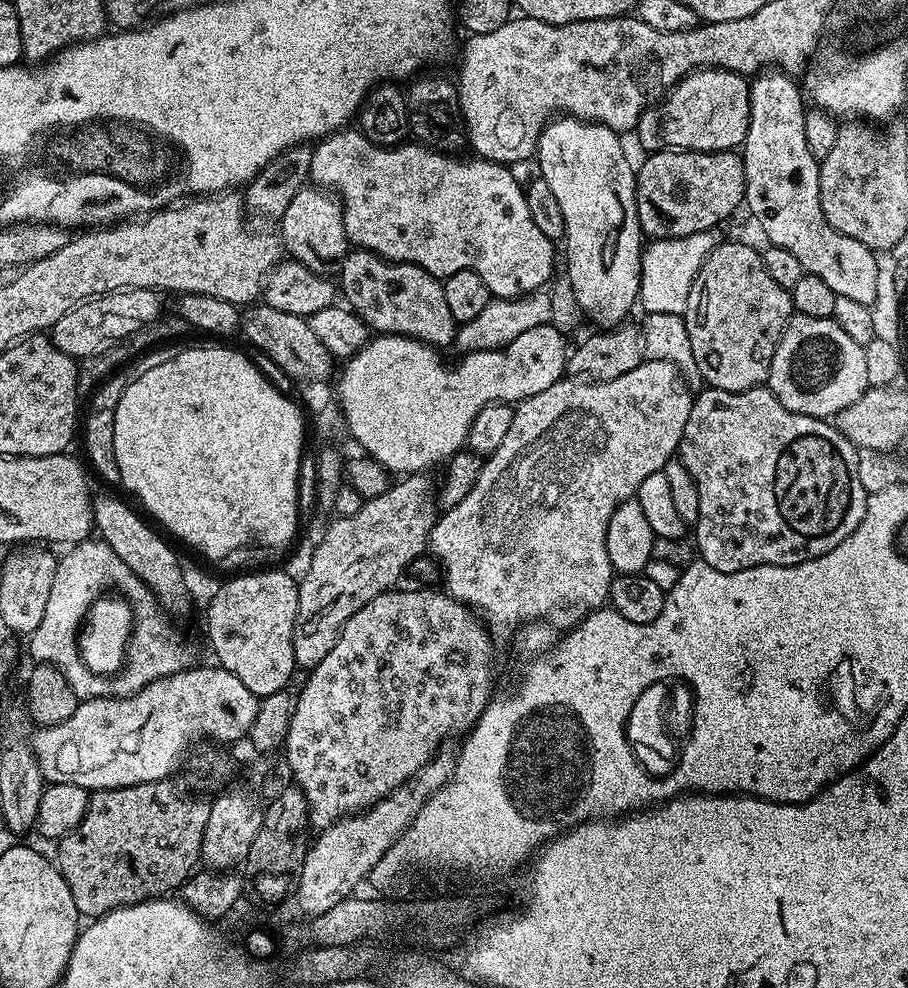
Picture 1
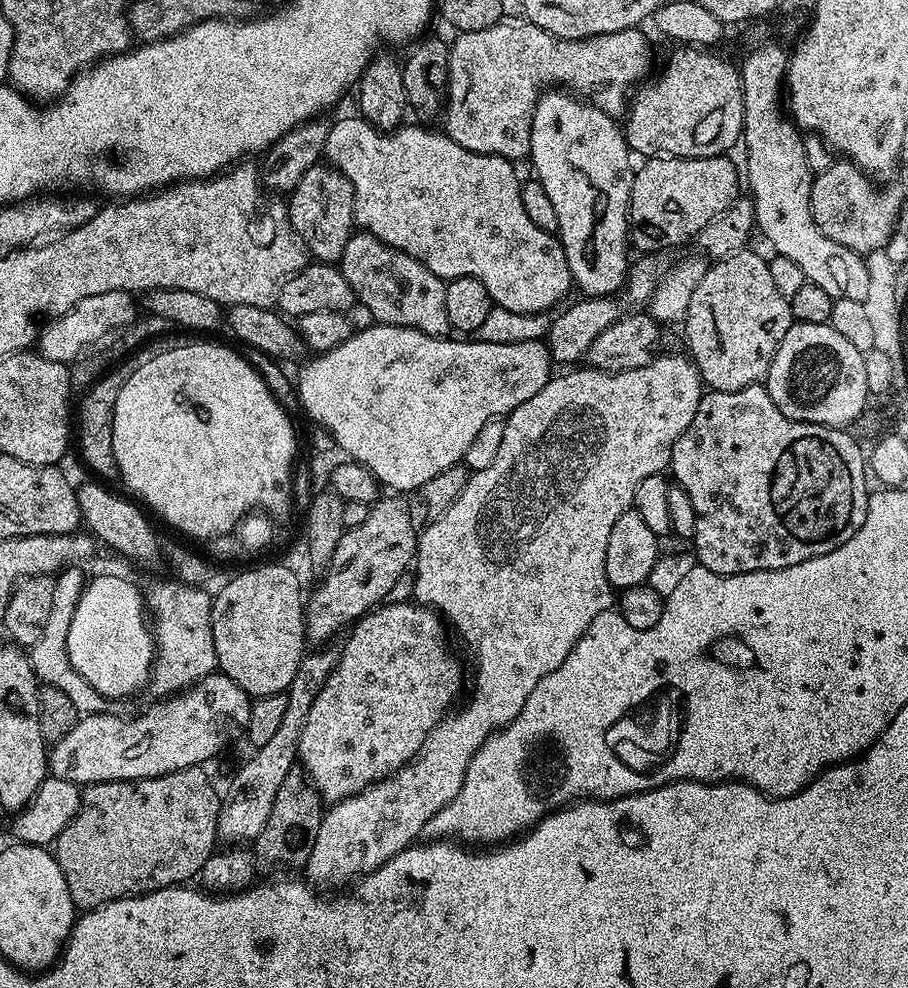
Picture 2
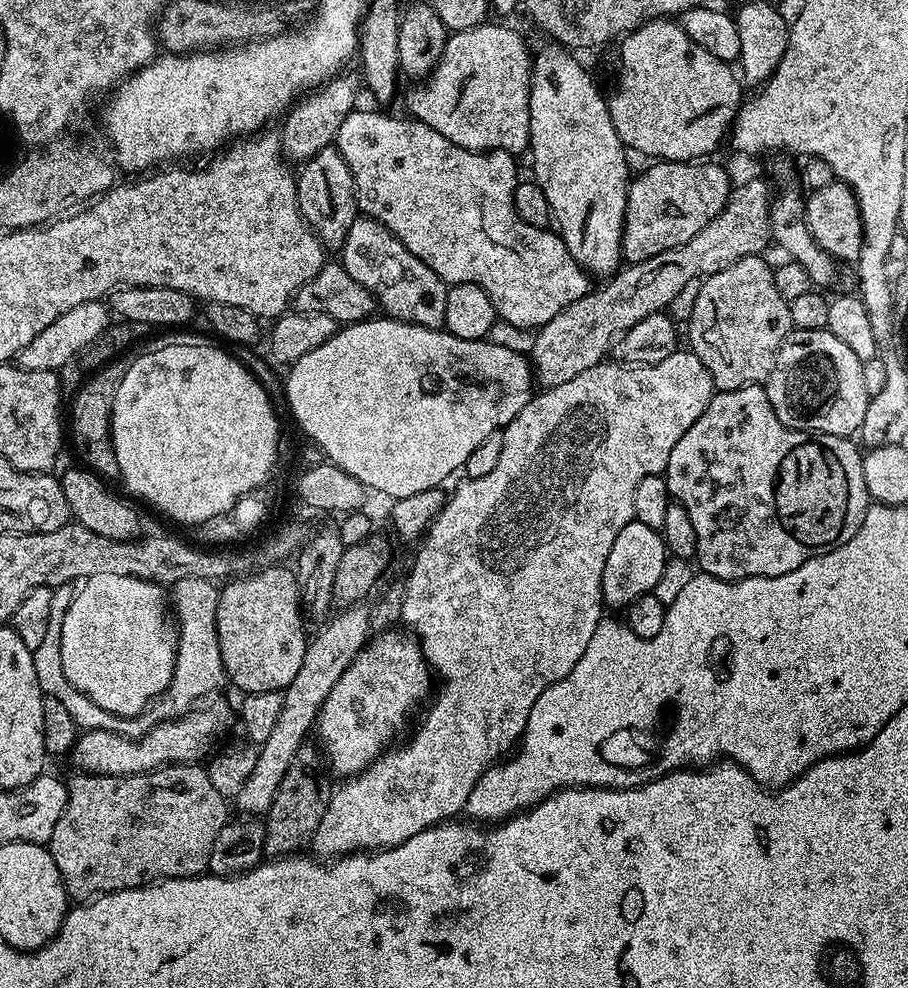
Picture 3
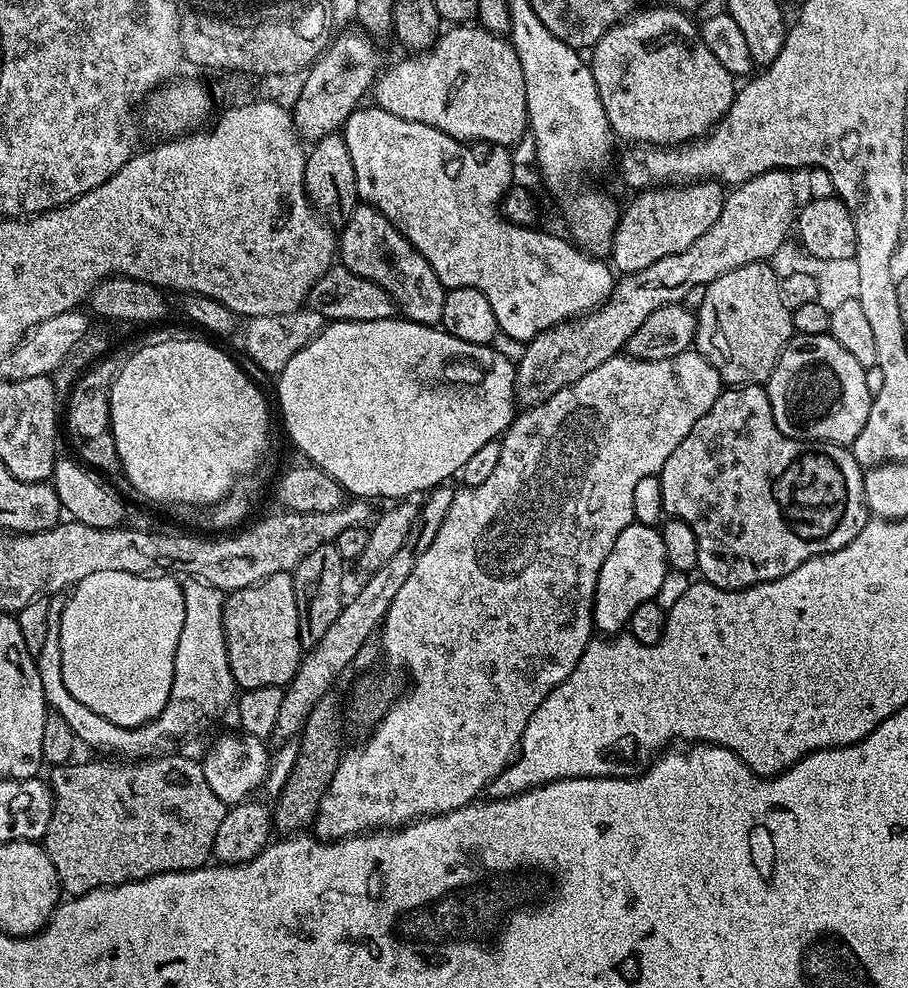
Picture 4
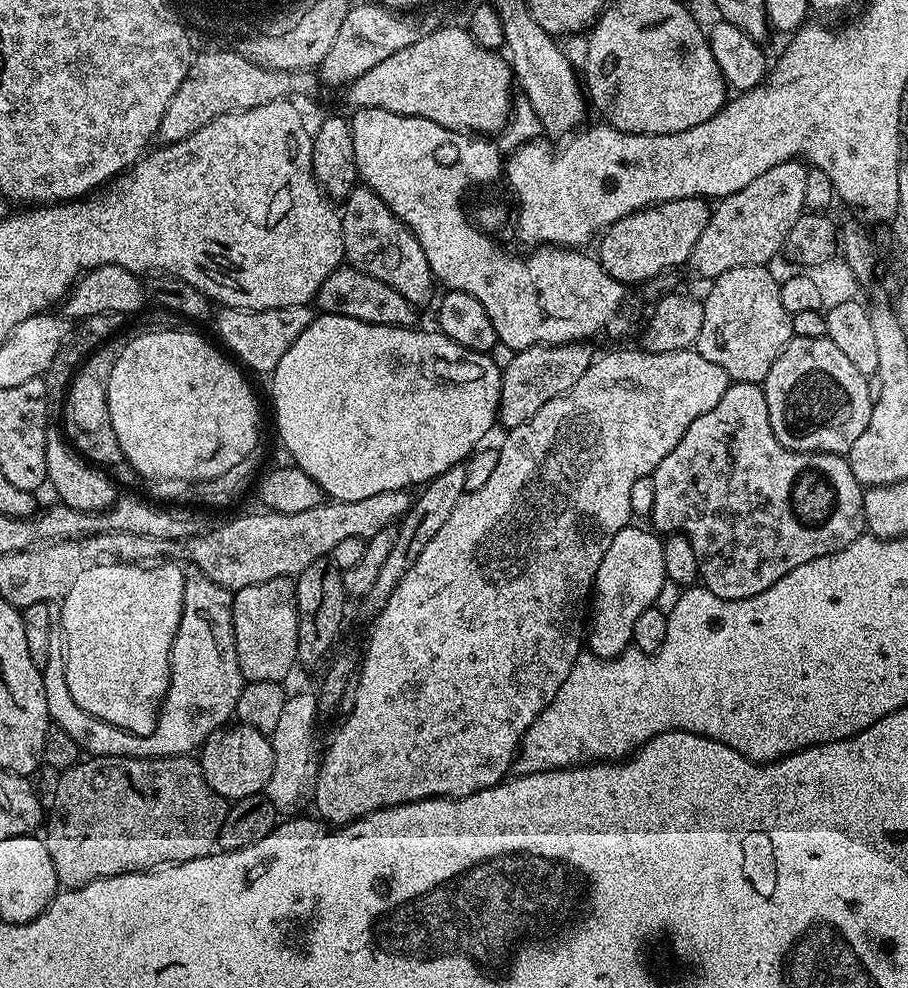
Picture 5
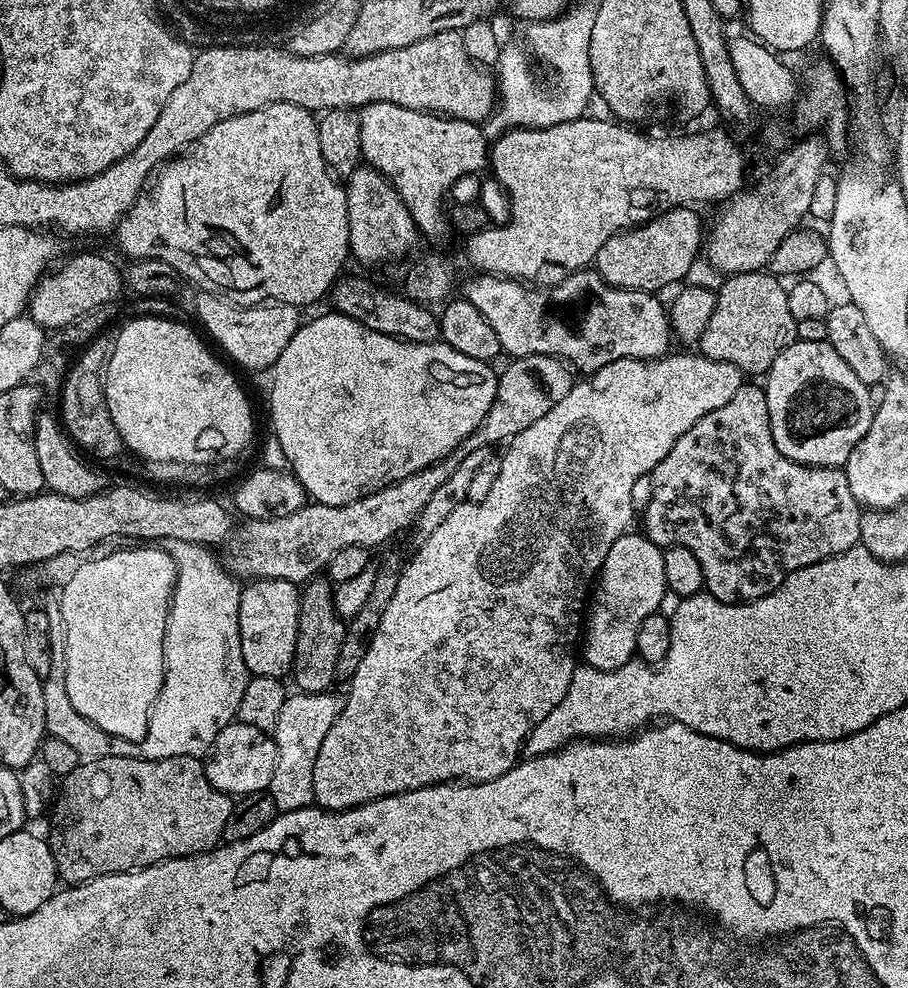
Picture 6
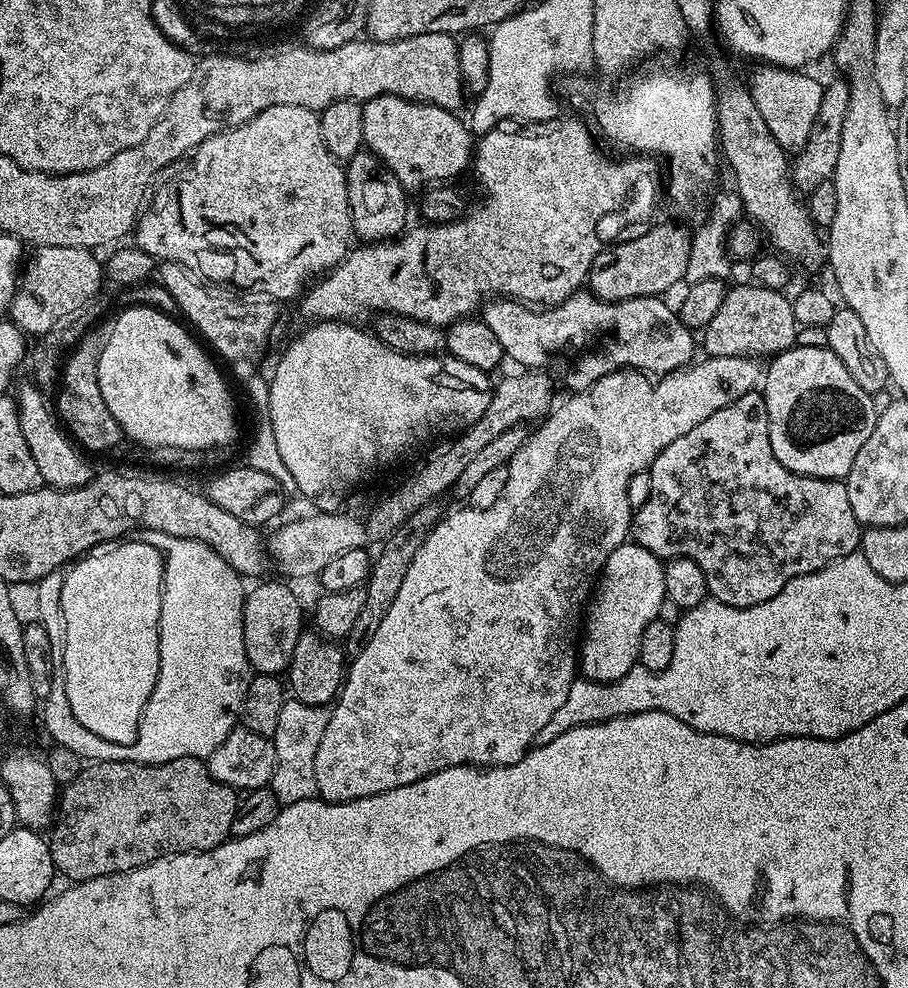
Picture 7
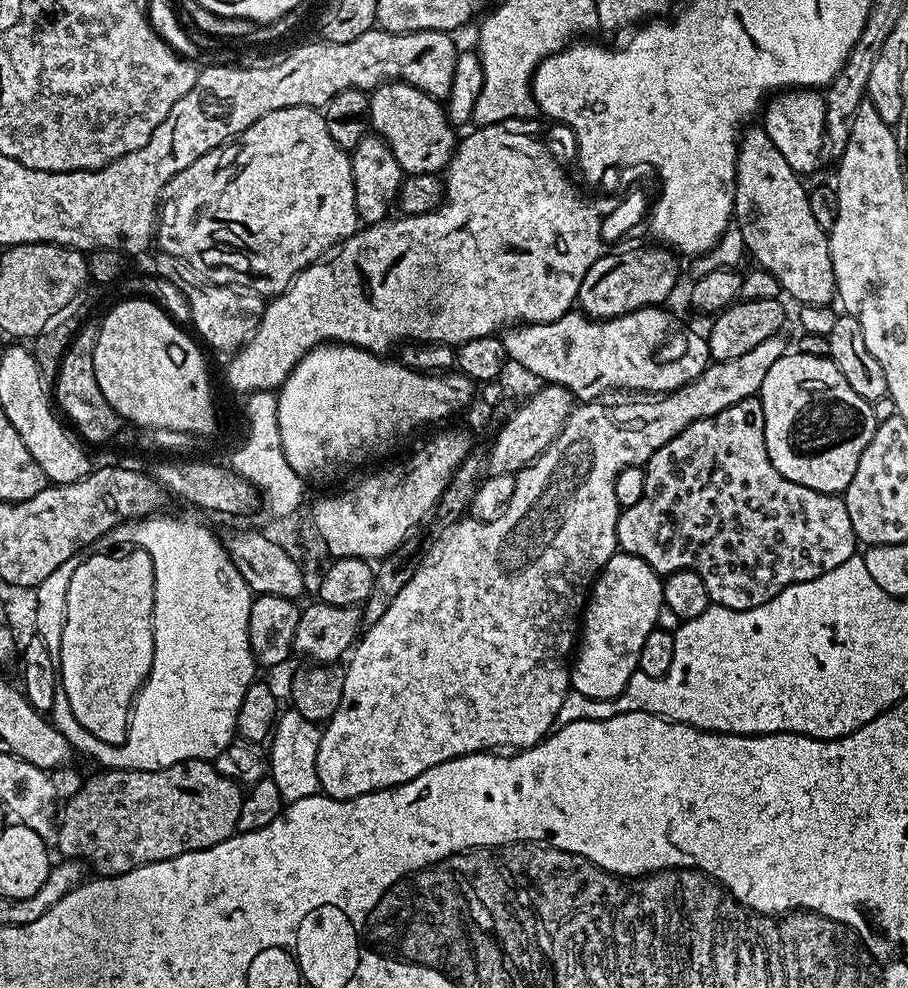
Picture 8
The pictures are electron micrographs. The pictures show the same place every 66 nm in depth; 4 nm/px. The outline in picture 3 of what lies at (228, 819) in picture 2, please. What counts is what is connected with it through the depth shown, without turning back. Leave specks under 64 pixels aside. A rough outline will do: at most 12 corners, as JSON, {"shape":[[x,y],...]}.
{"shape":[[357,602],[309,639],[237,813],[266,814],[346,666],[370,639]]}

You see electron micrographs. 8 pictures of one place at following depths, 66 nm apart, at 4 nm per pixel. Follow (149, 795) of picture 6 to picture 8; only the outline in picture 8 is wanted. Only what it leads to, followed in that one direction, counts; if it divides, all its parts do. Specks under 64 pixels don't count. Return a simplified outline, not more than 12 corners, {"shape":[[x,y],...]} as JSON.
{"shape":[[215,763],[88,776],[56,848],[100,876],[236,832]]}

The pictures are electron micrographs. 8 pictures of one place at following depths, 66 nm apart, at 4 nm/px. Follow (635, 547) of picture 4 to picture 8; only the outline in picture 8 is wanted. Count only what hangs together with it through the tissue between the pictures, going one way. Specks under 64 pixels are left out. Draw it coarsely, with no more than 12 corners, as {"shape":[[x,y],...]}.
{"shape":[[617,550],[582,609],[571,691],[612,700],[639,669],[664,582]]}

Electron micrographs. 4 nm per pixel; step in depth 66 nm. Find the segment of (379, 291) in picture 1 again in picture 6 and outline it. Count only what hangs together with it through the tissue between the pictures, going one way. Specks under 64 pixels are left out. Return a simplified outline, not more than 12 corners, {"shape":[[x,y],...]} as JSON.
{"shape":[[380,172],[347,177],[350,256],[392,264],[418,229]]}

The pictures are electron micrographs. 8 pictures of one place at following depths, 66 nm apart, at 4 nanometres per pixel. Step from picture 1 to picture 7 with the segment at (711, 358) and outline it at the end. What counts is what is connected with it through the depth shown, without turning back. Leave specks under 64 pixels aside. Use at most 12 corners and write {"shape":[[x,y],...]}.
{"shape":[[729,287],[707,355],[771,358],[795,345],[784,292]]}

